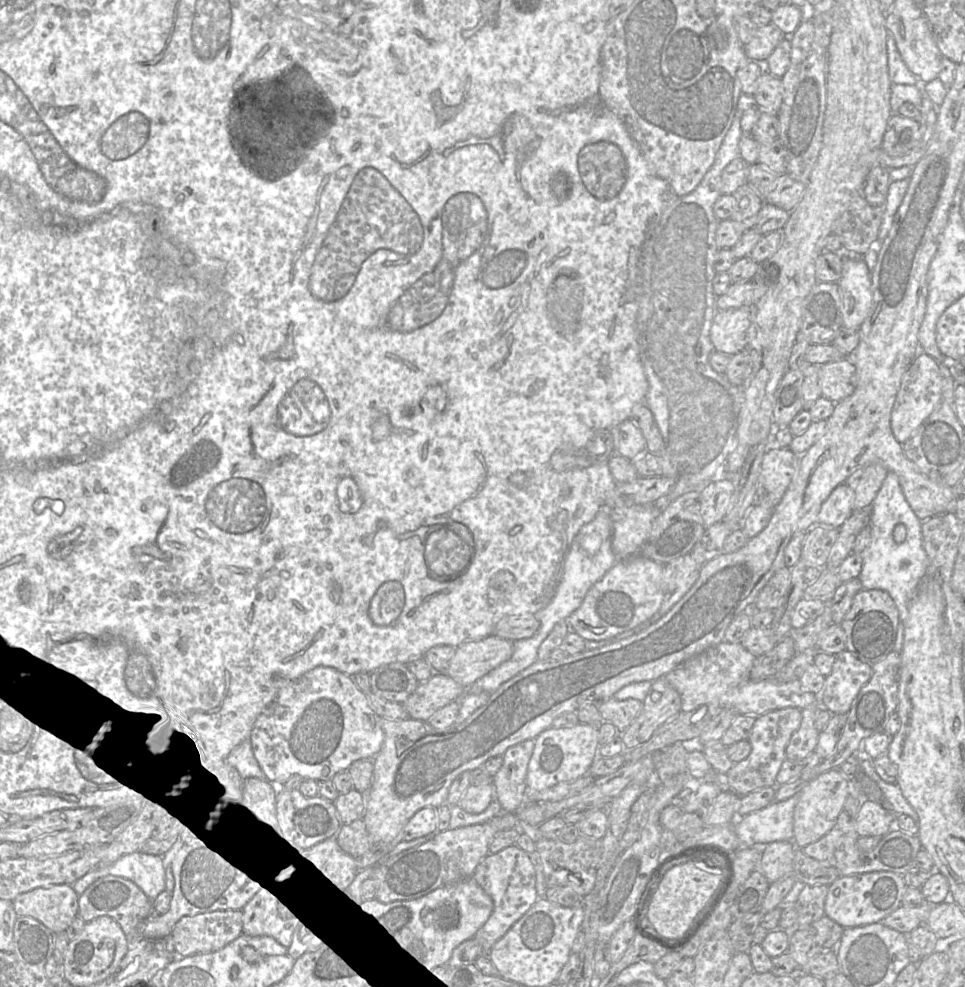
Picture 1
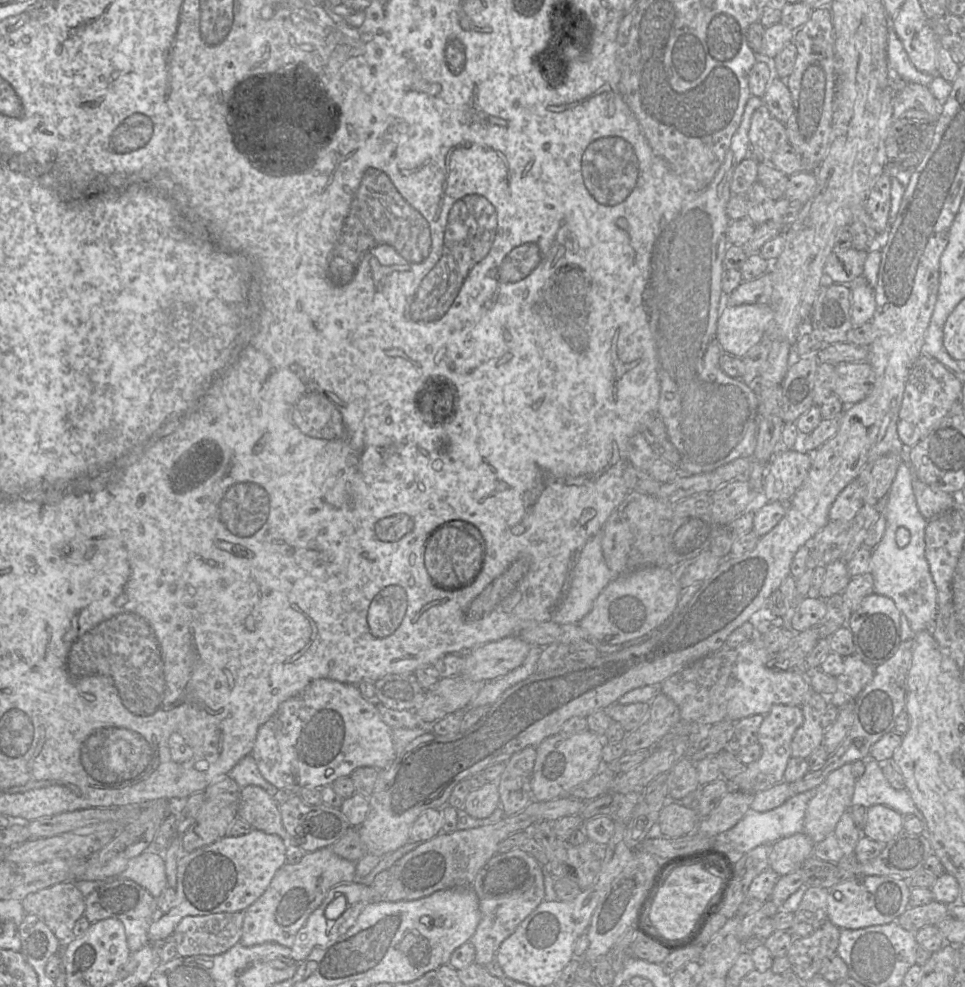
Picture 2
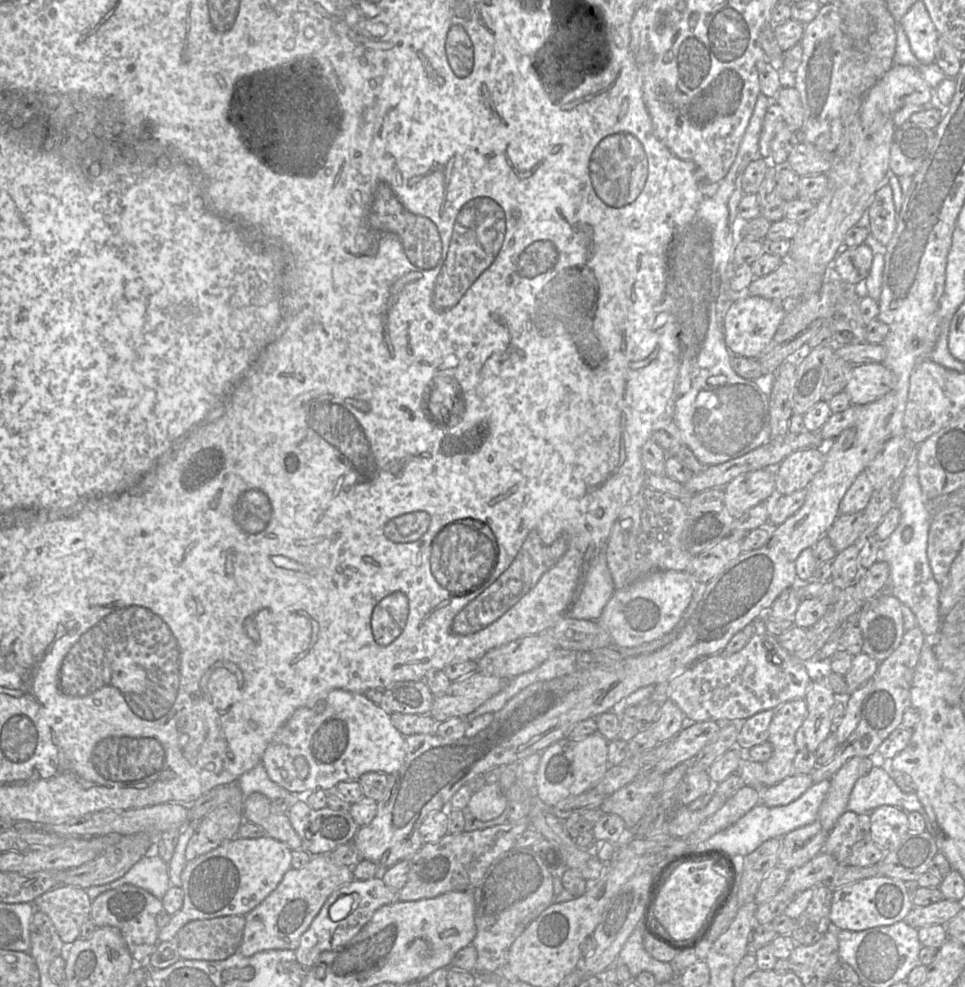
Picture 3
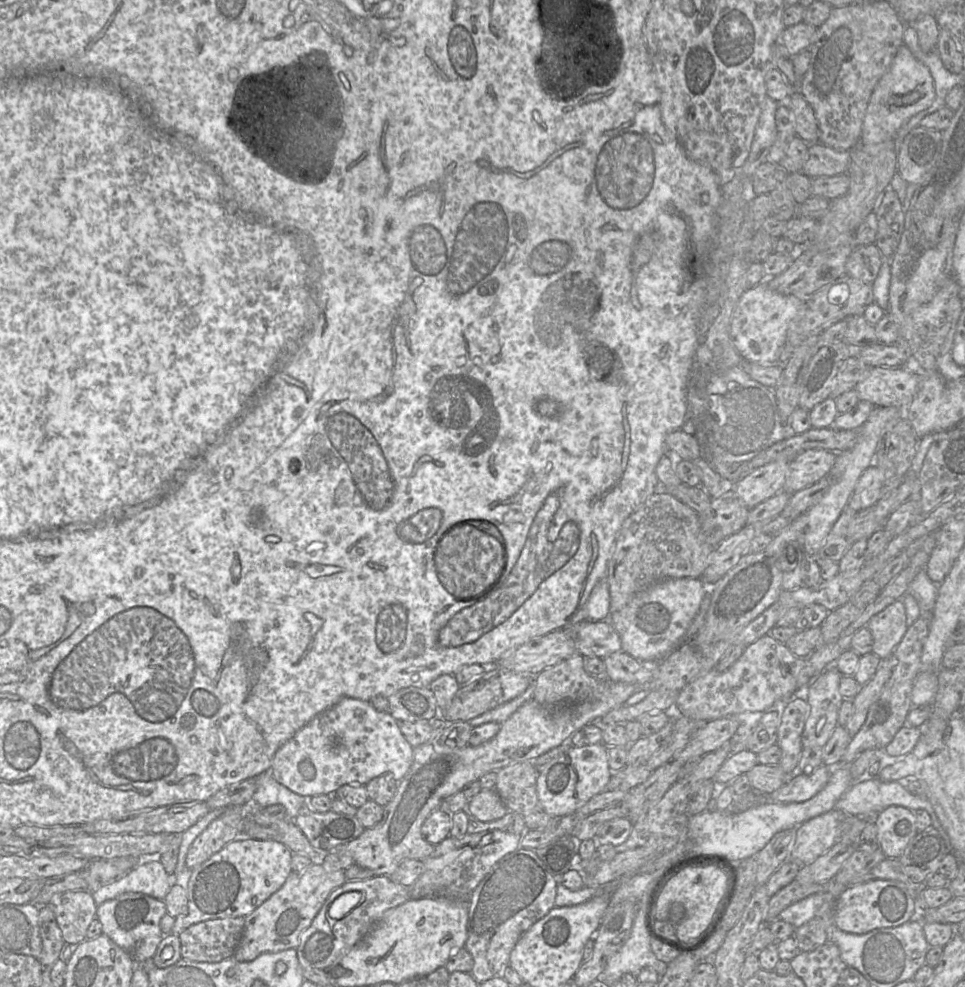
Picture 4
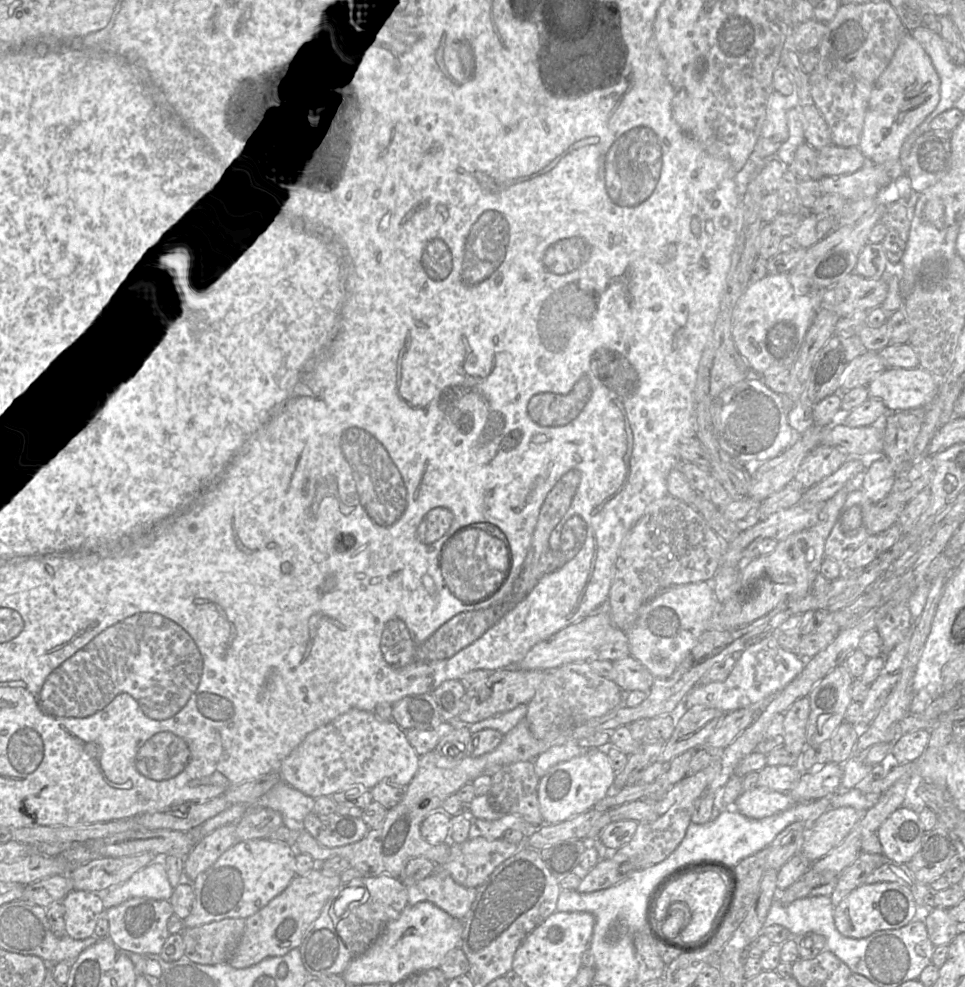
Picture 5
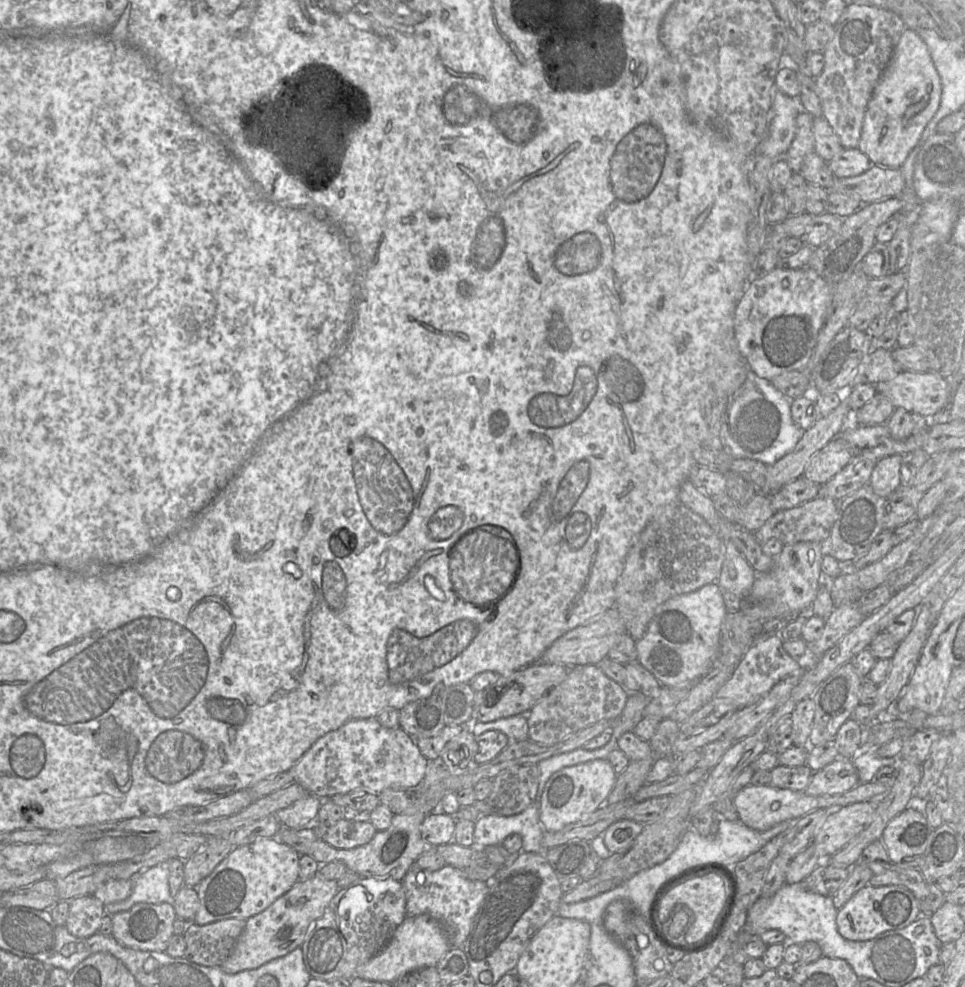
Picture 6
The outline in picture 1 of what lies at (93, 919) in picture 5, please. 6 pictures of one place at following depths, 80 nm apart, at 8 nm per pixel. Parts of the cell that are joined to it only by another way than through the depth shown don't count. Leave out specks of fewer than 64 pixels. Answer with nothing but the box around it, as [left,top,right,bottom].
[13,884,79,932]

